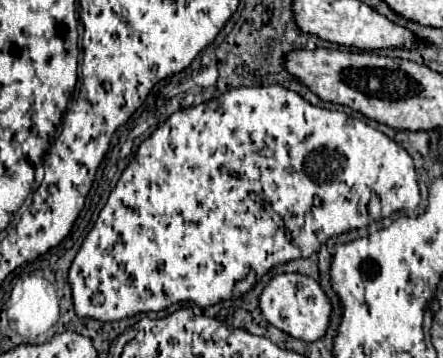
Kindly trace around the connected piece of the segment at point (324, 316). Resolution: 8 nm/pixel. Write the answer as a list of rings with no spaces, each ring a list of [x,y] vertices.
[[[283,273],[275,275],[259,297],[259,309],[265,319],[275,325],[277,329],[289,333],[295,339],[303,341],[317,341],[325,335],[331,315],[331,303],[317,285],[315,279],[305,277],[301,273]]]

